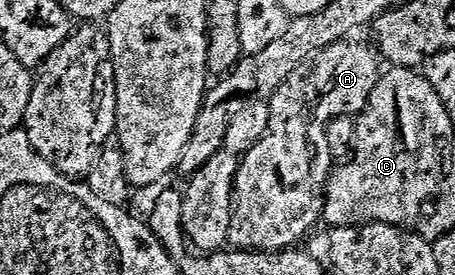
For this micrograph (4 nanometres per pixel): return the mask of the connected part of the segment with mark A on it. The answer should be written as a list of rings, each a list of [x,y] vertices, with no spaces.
[[[342,41],[323,49],[309,63],[295,69],[289,80],[279,85],[279,93],[275,93],[275,97],[269,100],[271,125],[267,125],[267,137],[263,137],[263,141],[259,141],[255,149],[245,154],[237,168],[233,221],[229,234],[229,243],[236,250],[258,253],[287,251],[296,248],[300,244],[297,242],[317,222],[322,222],[325,214],[325,192],[335,170],[333,151],[329,148],[329,126],[333,119],[341,119],[344,115],[360,116],[369,104],[369,98],[379,78],[378,56],[374,48],[353,42],[357,41]]]

